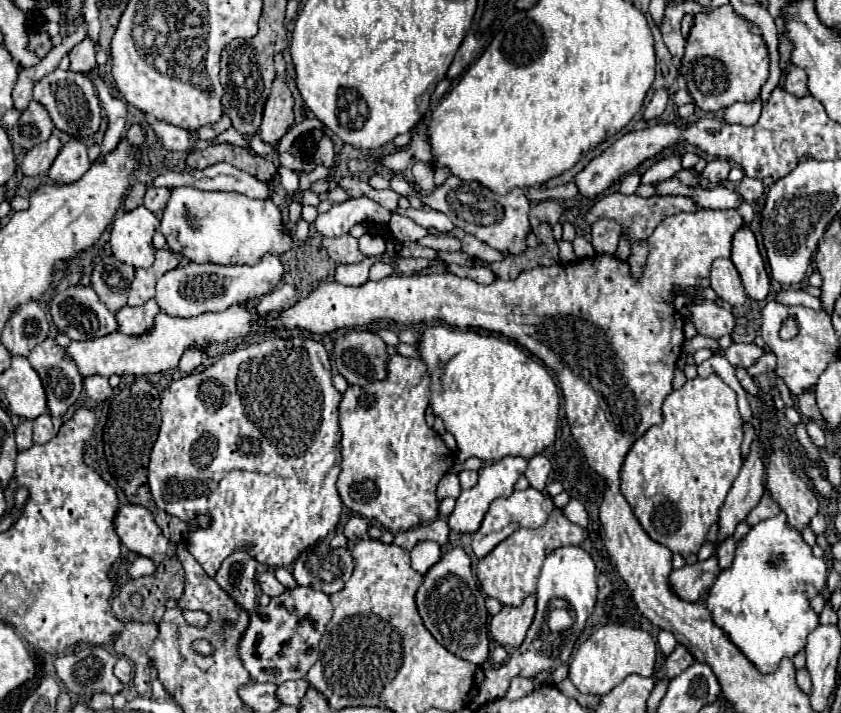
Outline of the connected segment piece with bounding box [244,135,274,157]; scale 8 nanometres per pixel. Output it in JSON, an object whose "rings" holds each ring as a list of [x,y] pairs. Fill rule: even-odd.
{"rings":[[[244,135],[244,139],[248,141],[248,145],[250,145],[250,149],[256,153],[256,155],[268,155],[274,147],[272,145],[268,145],[268,143],[264,143],[258,135]]]}

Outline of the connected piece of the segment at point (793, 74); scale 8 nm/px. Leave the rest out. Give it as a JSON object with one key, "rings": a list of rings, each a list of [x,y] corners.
{"rings":[[[792,65],[788,67],[786,75],[782,77],[782,87],[792,93],[792,95],[806,95],[808,93],[808,87],[806,87],[806,75],[800,67]]]}

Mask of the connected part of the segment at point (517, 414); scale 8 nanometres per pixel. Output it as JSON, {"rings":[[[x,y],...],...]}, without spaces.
{"rings":[[[438,323],[422,331],[418,353],[432,379],[430,407],[458,443],[458,455],[450,473],[458,473],[456,465],[468,457],[496,461],[518,455],[530,459],[556,441],[558,387],[552,375],[526,355],[518,343]]]}

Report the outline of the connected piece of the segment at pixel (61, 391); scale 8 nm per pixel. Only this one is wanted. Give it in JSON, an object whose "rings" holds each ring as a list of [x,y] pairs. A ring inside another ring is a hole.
{"rings":[[[52,337],[36,345],[30,351],[28,361],[42,379],[50,415],[60,419],[80,399],[82,375],[78,373],[78,367],[66,359],[64,349],[58,347]]]}

